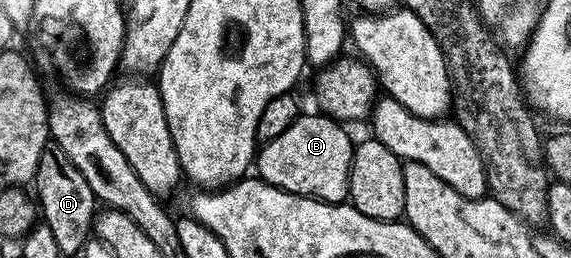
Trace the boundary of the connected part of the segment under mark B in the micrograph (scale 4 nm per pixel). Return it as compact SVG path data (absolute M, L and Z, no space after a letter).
M323 112L315 113L301 113L294 124L290 124L290 128L282 132L282 136L263 143L254 159L254 166L255 169L260 169L259 177L271 186L277 186L291 194L317 198L320 202L343 202L348 198L348 177L352 167L354 142L353 139L348 139L348 134L344 131L347 129L337 119L330 118Z

